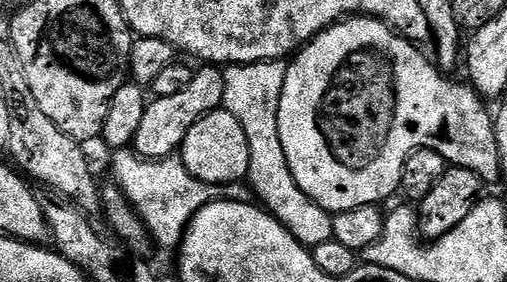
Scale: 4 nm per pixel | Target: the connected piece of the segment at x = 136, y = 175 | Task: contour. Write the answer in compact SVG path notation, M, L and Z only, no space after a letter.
M116 149L111 155L111 170L115 173L113 182L123 190L144 225L150 230L154 245L160 250L174 251L183 241L183 234L196 214L205 204L216 201L220 194L226 201L248 202L251 195L244 183L231 183L220 189L197 180L185 168L180 155L169 158L141 158L134 149Z

